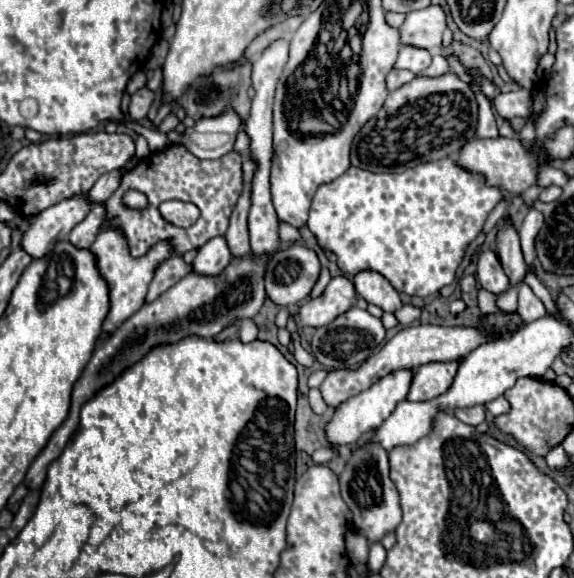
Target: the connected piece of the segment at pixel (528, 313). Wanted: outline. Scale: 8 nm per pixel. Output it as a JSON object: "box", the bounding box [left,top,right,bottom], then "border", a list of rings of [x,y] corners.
{"box":[518,281,544,323],"border":[[[522,281],[518,285],[518,313],[524,323],[532,323],[532,319],[540,319],[544,315],[544,305],[542,301],[532,293],[532,289]]]}

